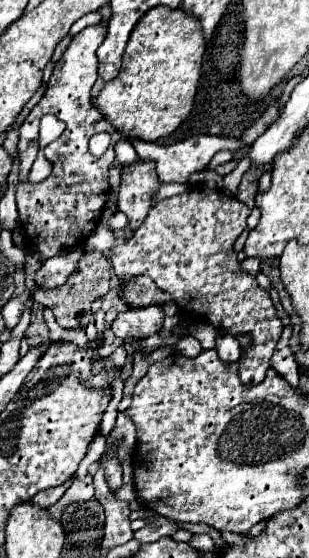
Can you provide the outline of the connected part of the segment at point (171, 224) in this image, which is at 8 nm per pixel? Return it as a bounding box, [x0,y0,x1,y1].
[110,186,284,386]

